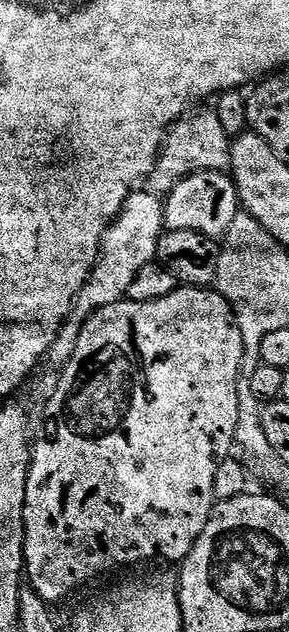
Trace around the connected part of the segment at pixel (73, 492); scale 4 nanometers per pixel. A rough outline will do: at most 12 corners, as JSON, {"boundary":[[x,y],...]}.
{"boundary":[[213,288],[84,323],[45,402],[24,577],[181,563],[246,348]]}

